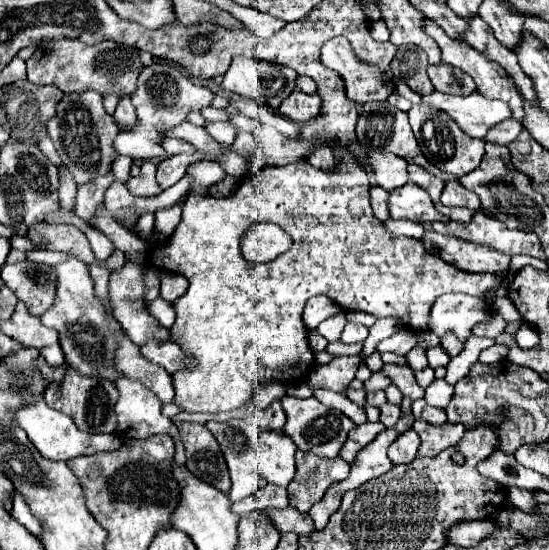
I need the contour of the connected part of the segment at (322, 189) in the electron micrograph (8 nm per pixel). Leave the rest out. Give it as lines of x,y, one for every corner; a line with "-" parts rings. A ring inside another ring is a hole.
334,148
334,154
344,162
338,172
326,174
308,162
292,166
264,166
248,174
240,188
228,198
188,196
182,206
182,220
166,244
150,252
150,262
164,272
176,272
188,278
188,292
174,302
176,322
170,328
176,344
196,358
196,368
186,368
172,376
176,388
176,406
184,412
230,412
246,404
258,382
278,380
300,384
306,380
314,364
314,354
308,346
308,328
302,322
302,308
312,296
328,296
346,312
366,312
374,318
398,318
402,326
426,330
434,300
446,292
462,292
484,296
494,284
494,274
468,274
438,256
430,256
416,238
392,236
384,224
372,214
370,206
370,176
350,156
346,148
-
254,222
276,222
294,240
290,252
274,262
254,264
240,252
240,240

